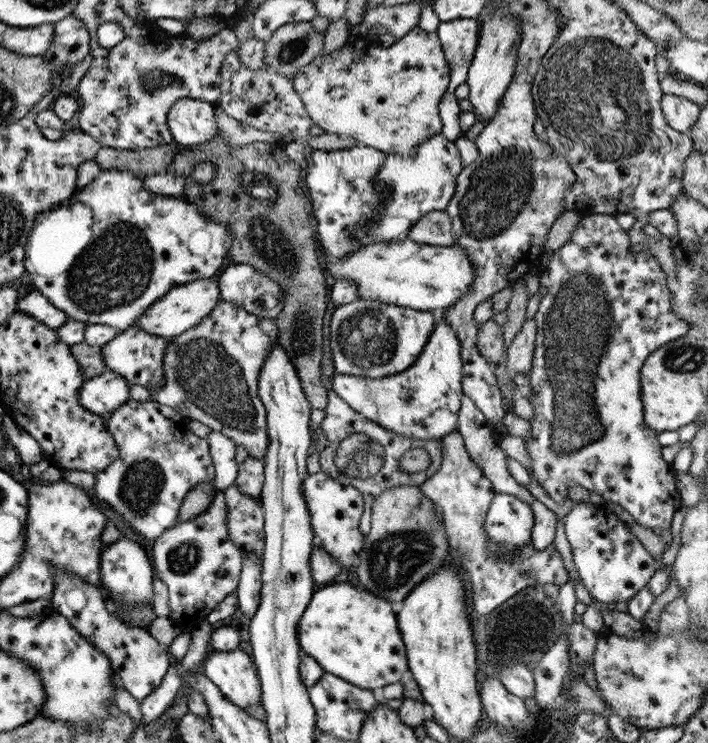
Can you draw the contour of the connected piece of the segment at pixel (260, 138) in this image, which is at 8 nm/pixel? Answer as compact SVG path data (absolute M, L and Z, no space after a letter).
M216 107L216 122L219 134L222 134L230 148L246 146L254 142L271 142L275 135L271 132L258 130L258 128L241 125L234 118L230 118L220 107Z

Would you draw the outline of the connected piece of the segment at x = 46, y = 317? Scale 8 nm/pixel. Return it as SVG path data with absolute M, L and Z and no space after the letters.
M34 290L32 293L20 299L17 310L34 317L35 320L56 330L70 320L62 310L56 309L56 306L53 306L39 290Z

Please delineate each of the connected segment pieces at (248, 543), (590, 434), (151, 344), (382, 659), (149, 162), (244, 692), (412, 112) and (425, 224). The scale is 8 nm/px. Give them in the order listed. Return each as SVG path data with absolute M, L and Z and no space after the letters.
M234 484L224 490L226 505L228 505L228 534L230 541L240 549L241 558L252 550L260 559L264 556L265 510L254 497L244 493Z
M586 214L578 227L574 229L570 239L560 246L560 248L551 251L552 256L548 260L548 266L542 269L540 276L540 285L537 296L540 298L540 305L533 320L536 322L536 339L534 349L533 368L530 372L530 384L532 385L533 396L530 403L533 406L534 418L530 419L531 438L526 439L527 451L531 459L532 476L542 485L545 492L553 498L557 503L564 504L568 498L568 480L574 480L586 490L590 491L594 498L614 502L620 504L624 510L627 510L634 518L635 522L644 526L644 528L652 528L662 542L668 547L672 543L672 518L676 515L676 511L681 506L679 498L678 486L676 486L676 471L672 468L672 464L666 462L662 458L662 448L658 441L658 434L652 431L644 420L644 405L641 397L641 380L640 372L646 358L652 354L658 347L673 342L675 339L687 336L690 329L689 324L682 321L673 312L673 296L667 286L667 276L662 267L658 265L658 259L648 253L648 251L640 250L636 253L630 251L633 246L628 233L618 224L617 217L611 214Z
M128 328L120 332L111 342L102 347L104 363L108 371L126 378L131 385L158 388L166 384L165 354L170 339L146 333L139 328Z
M334 583L314 591L302 618L298 620L298 644L301 652L316 659L325 673L338 676L366 690L396 684L400 682L402 674L409 670L406 645L398 628L397 613L392 610L391 602L350 583Z
M176 141L156 147L137 149L118 149L102 146L94 159L100 170L132 171L138 177L145 179L146 176L150 176L156 171L165 170L170 162L176 158L176 154L186 148L186 145L181 145Z
M210 649L200 671L236 706L244 709L248 705L262 704L262 688L256 666L242 649L228 652Z
M417 27L387 48L378 47L374 38L366 34L350 35L342 49L314 58L291 81L314 125L325 133L346 135L384 153L410 156L420 142L442 132L439 103L450 85L450 70L436 32Z
M445 210L430 211L412 225L408 238L425 245L444 247L454 245L450 214Z

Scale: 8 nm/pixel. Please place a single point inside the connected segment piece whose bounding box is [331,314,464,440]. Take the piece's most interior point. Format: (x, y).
(423, 402)

